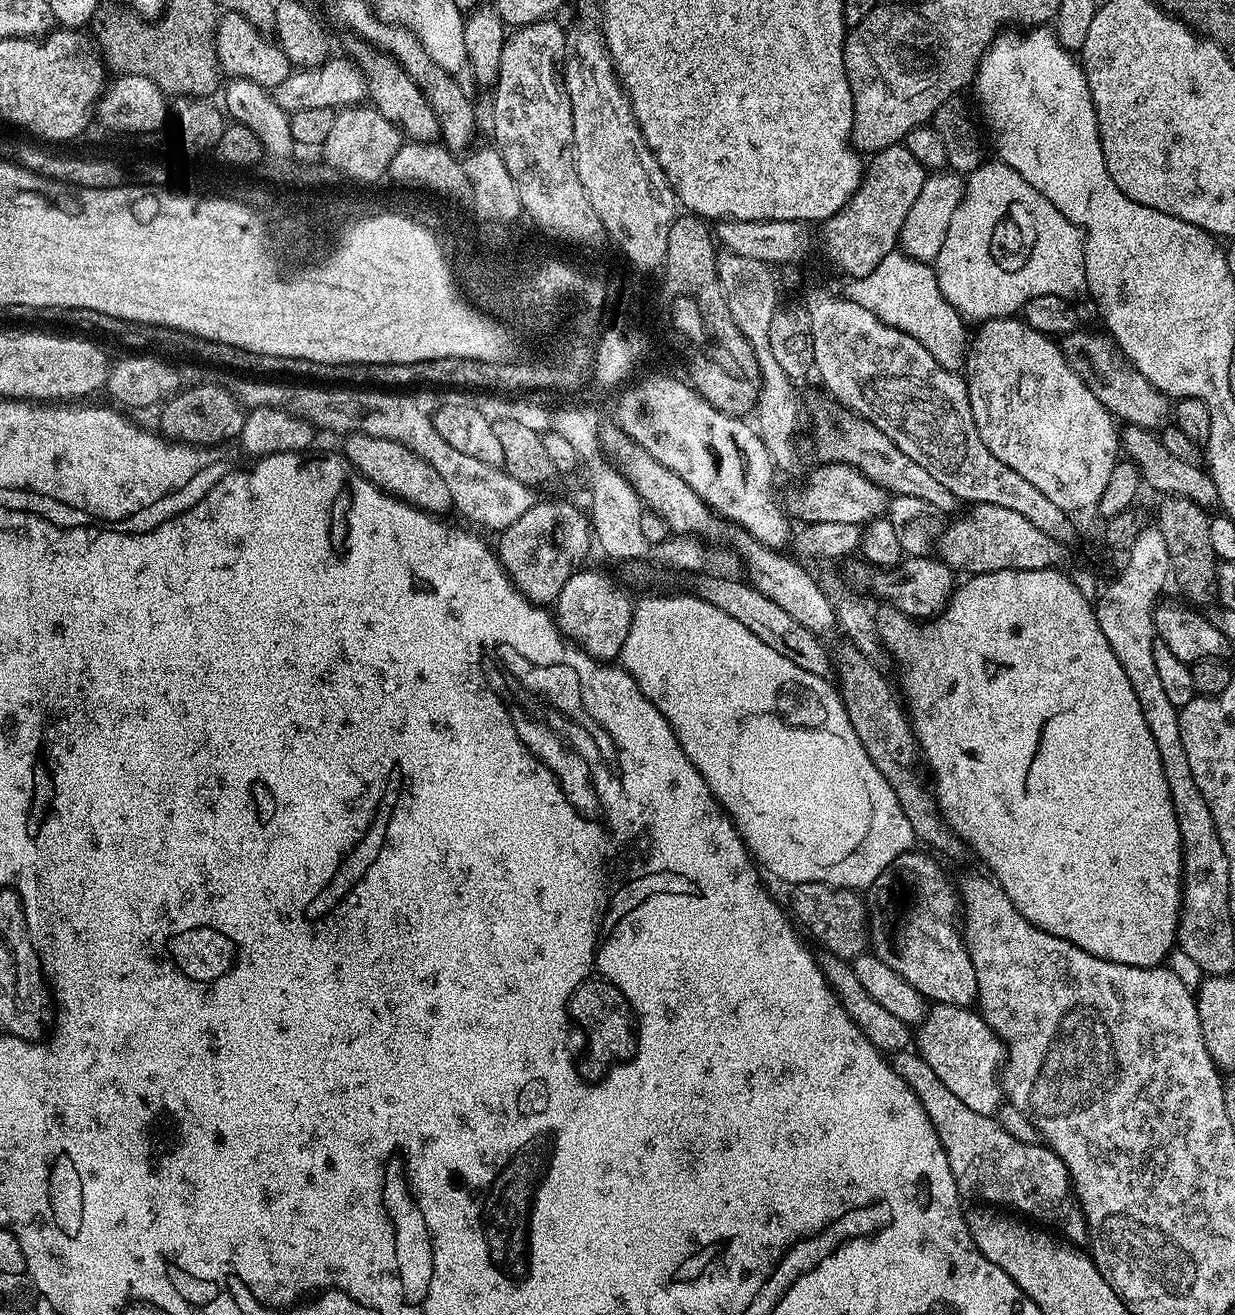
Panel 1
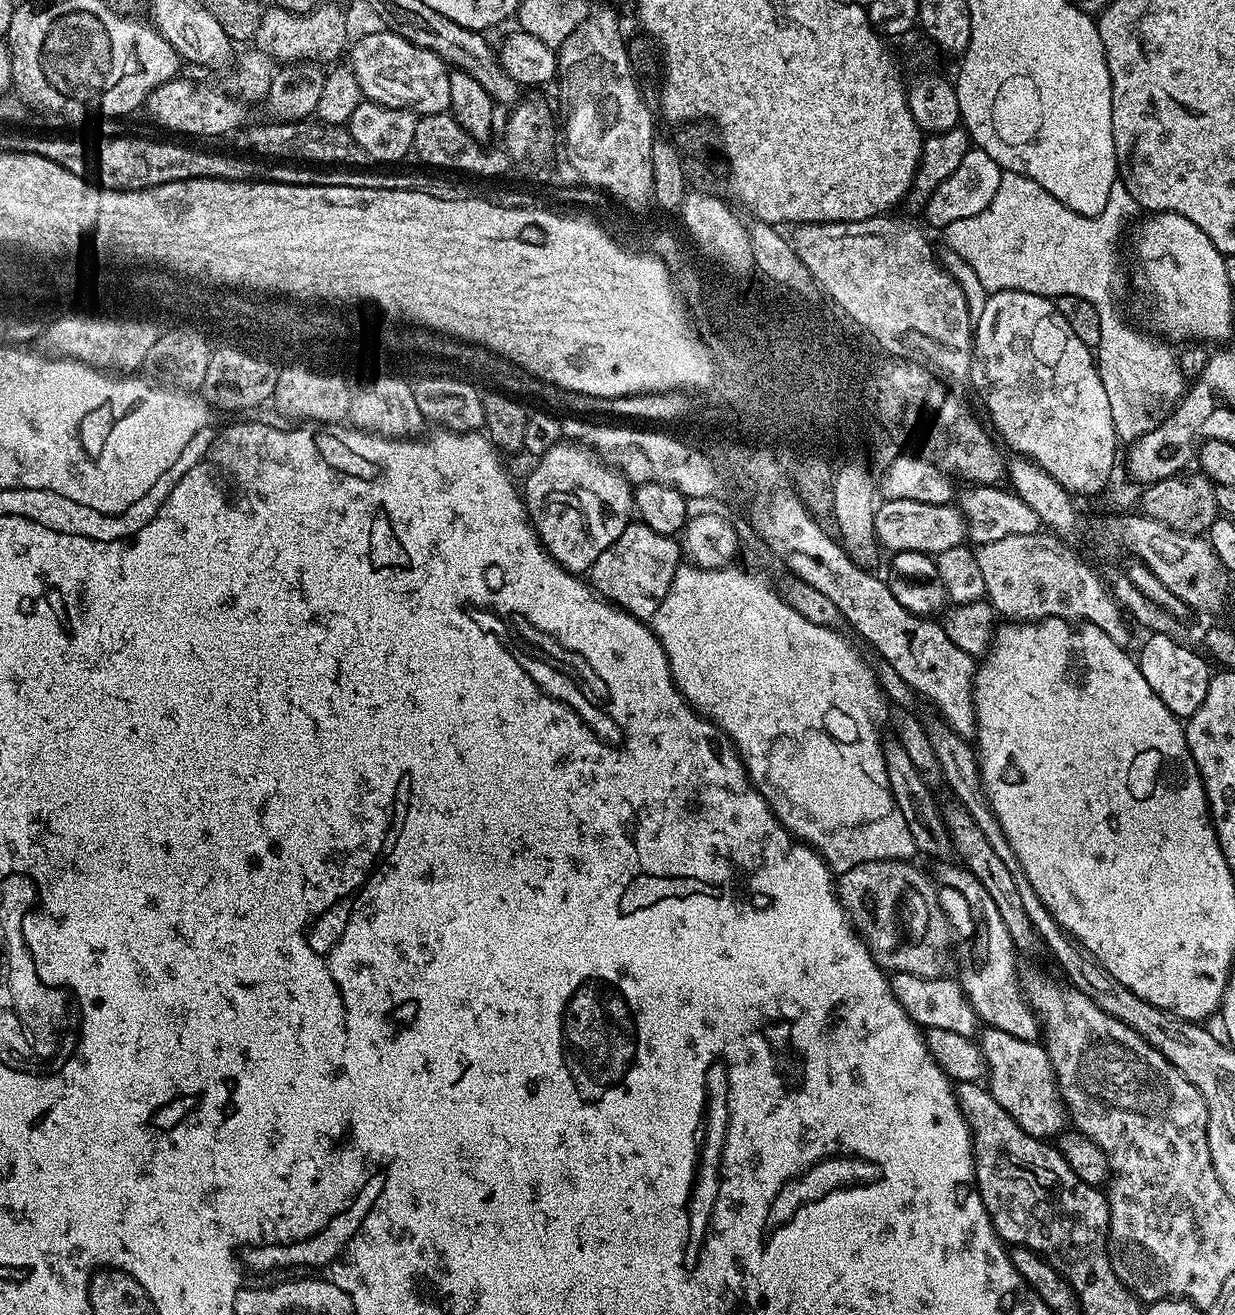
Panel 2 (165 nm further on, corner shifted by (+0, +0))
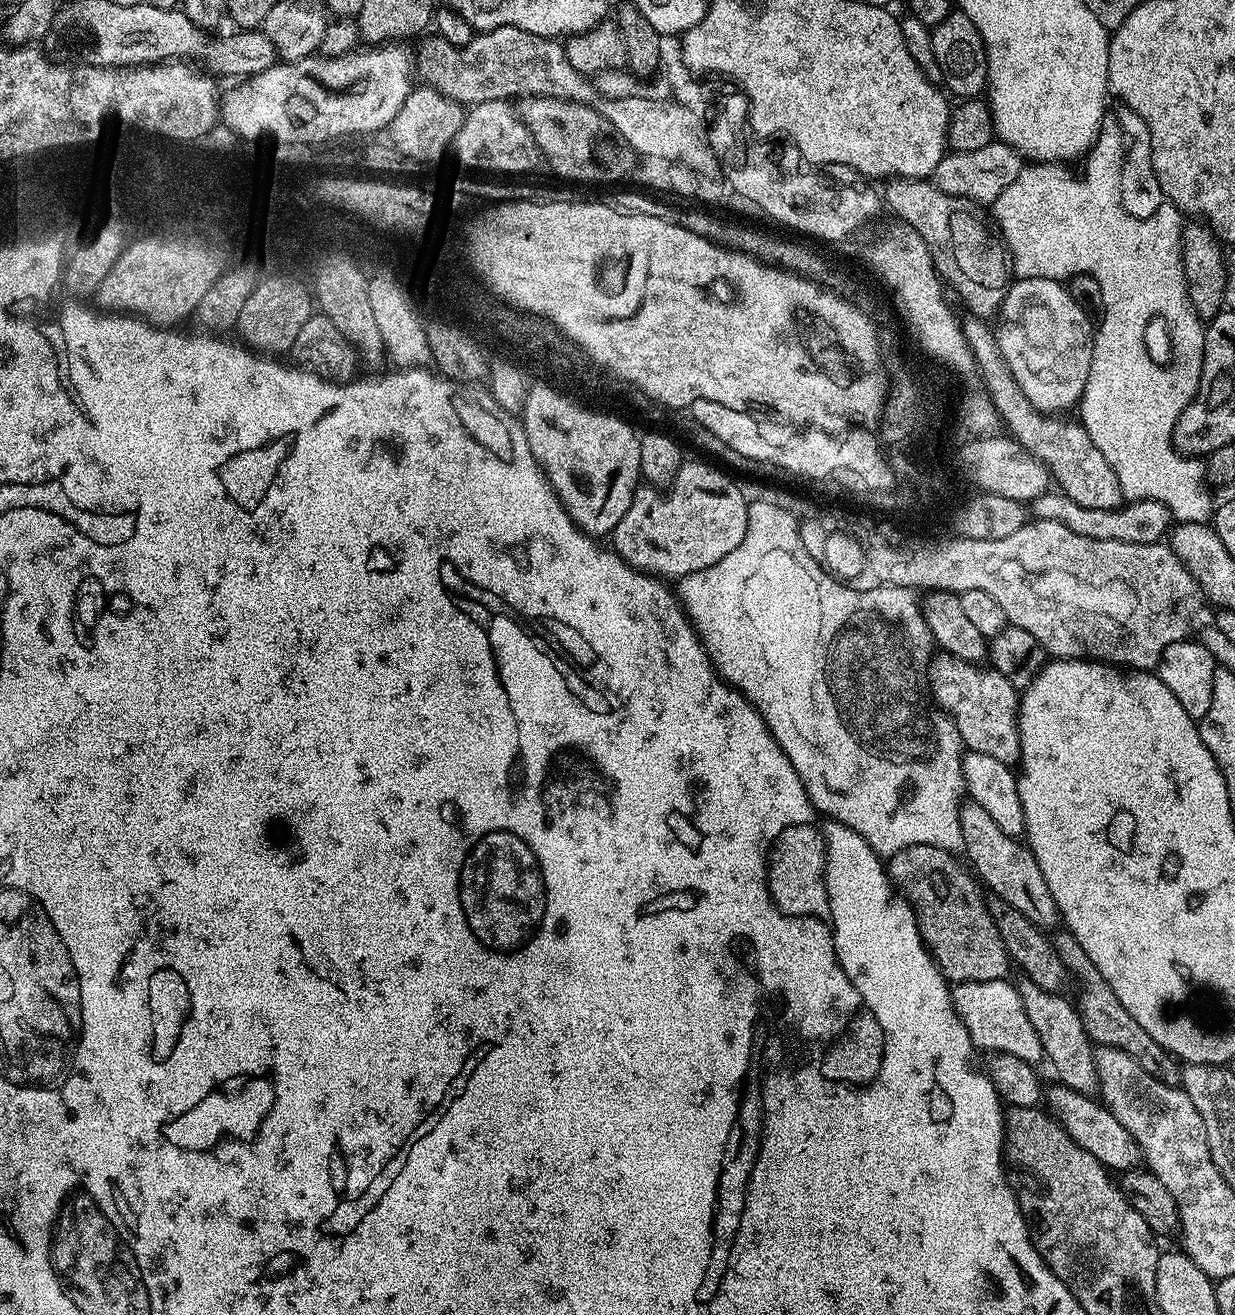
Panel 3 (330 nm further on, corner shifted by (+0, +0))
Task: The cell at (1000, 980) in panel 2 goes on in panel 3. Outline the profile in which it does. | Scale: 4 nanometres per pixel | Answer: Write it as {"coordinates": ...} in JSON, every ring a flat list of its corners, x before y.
{"coordinates":[[1024,978,1021,981,1018,987,1022,1006,1026,1006,1026,1016,1033,1023,1034,1030,1038,1030,1047,1063,1052,1063,1052,1068,1056,1071,1055,1079,1075,1092,1095,1093,1100,1079,1096,1073,1094,1043,1083,1028,1077,1005,1071,999,1068,1001,1064,994,1040,989,1030,979]]}

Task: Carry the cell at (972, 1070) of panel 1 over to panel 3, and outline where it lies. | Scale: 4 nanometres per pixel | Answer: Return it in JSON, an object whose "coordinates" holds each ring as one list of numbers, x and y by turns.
{"coordinates":[[1059,1082,1053,1085,1046,1092,1046,1104,1047,1100,1049,1104,1047,1107,1055,1120,1064,1127,1066,1134,1070,1134,1070,1138,1078,1142,1078,1146,1082,1146,1082,1150,1090,1150,1090,1154,1094,1154,1094,1158,1098,1158,1098,1162,1102,1162,1109,1170,1118,1168,1117,1171,1124,1172,1141,1167,1142,1157,1138,1142,1130,1138,1130,1130,1126,1130,1126,1126,1122,1126,1122,1122,1118,1122,1118,1118,1114,1118,1114,1114,1110,1114,1110,1110,1099,1099,1070,1090]]}

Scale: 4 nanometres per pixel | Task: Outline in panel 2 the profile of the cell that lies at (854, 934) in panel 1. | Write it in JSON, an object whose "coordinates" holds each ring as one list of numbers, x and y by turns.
{"coordinates":[[875,860,854,866,839,873,835,881,836,897,852,927,872,951,876,965,883,968,885,973,901,972,939,980,951,973,948,971,952,968,952,924,940,905,940,896,936,893,937,881,912,863,908,860]]}

